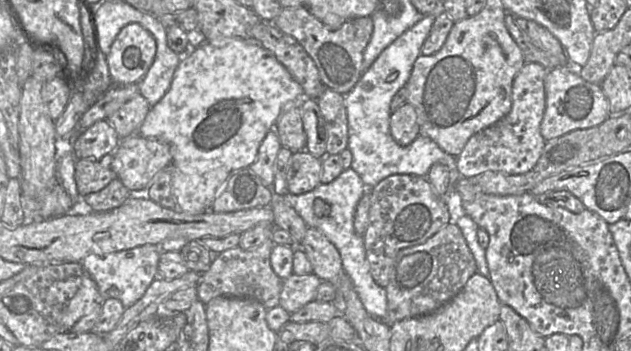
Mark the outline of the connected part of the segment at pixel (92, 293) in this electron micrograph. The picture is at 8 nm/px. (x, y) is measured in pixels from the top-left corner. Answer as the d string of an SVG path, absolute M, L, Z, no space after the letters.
M85 272L75 296L71 299L62 317L62 332L70 331L73 325L84 315L102 302L96 282Z

